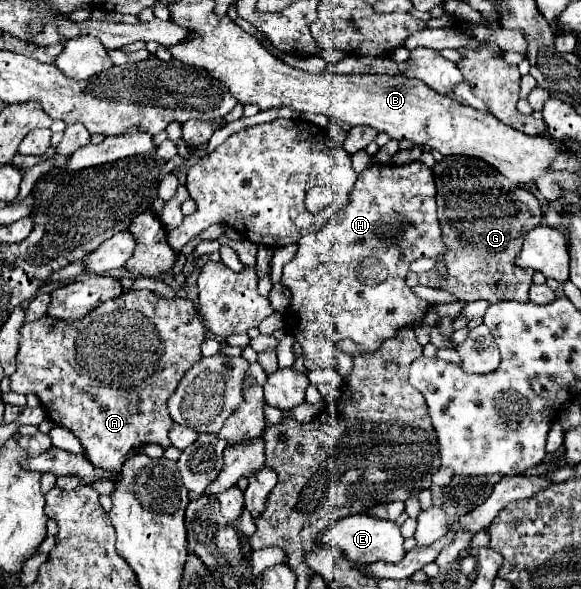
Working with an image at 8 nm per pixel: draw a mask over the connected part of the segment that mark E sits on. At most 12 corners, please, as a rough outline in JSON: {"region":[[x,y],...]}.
{"region":[[338,519],[322,541],[356,565],[398,563],[406,553],[394,521]]}

